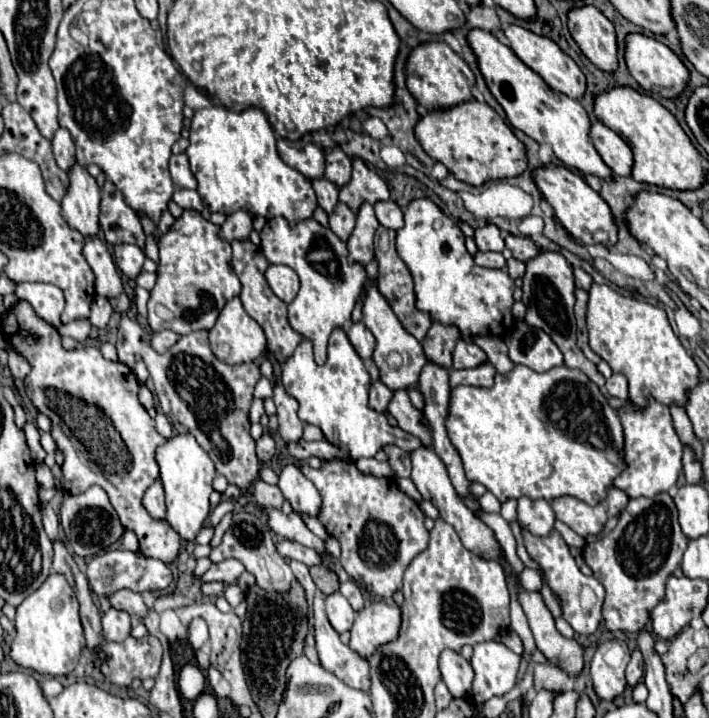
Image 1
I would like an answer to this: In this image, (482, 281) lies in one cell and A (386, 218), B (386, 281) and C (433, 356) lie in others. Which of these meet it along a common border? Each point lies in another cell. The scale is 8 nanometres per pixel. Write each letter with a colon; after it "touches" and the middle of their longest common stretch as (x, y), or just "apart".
A: touches (403, 221)
B: touches (412, 280)
C: touches (449, 325)

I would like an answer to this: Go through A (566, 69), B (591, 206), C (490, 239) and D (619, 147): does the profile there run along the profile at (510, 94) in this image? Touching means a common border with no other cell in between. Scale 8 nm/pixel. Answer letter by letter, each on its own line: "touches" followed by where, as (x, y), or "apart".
A: touches (537, 72)
B: touches (566, 166)
C: apart
D: touches (596, 150)

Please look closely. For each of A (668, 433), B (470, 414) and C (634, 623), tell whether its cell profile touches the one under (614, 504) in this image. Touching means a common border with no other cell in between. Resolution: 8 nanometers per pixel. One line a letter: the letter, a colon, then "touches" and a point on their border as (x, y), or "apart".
A: touches (621, 490)
B: touches (583, 500)
C: touches (624, 508)

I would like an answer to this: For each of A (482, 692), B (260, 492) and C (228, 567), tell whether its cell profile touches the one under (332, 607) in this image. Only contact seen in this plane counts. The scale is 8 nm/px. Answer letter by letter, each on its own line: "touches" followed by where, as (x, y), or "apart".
A: apart
B: apart
C: apart

